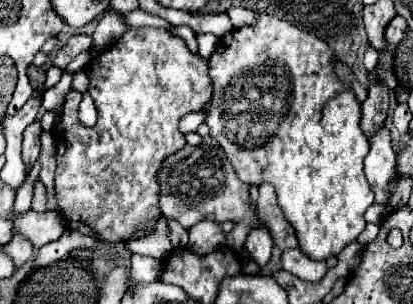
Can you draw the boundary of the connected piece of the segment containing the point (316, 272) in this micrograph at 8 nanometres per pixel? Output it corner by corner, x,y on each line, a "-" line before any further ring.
298,248
294,250
286,250
282,254
282,268
294,276
298,276
300,280
308,280
308,282
320,282
328,270
326,262
316,262
310,260
306,254
302,254

